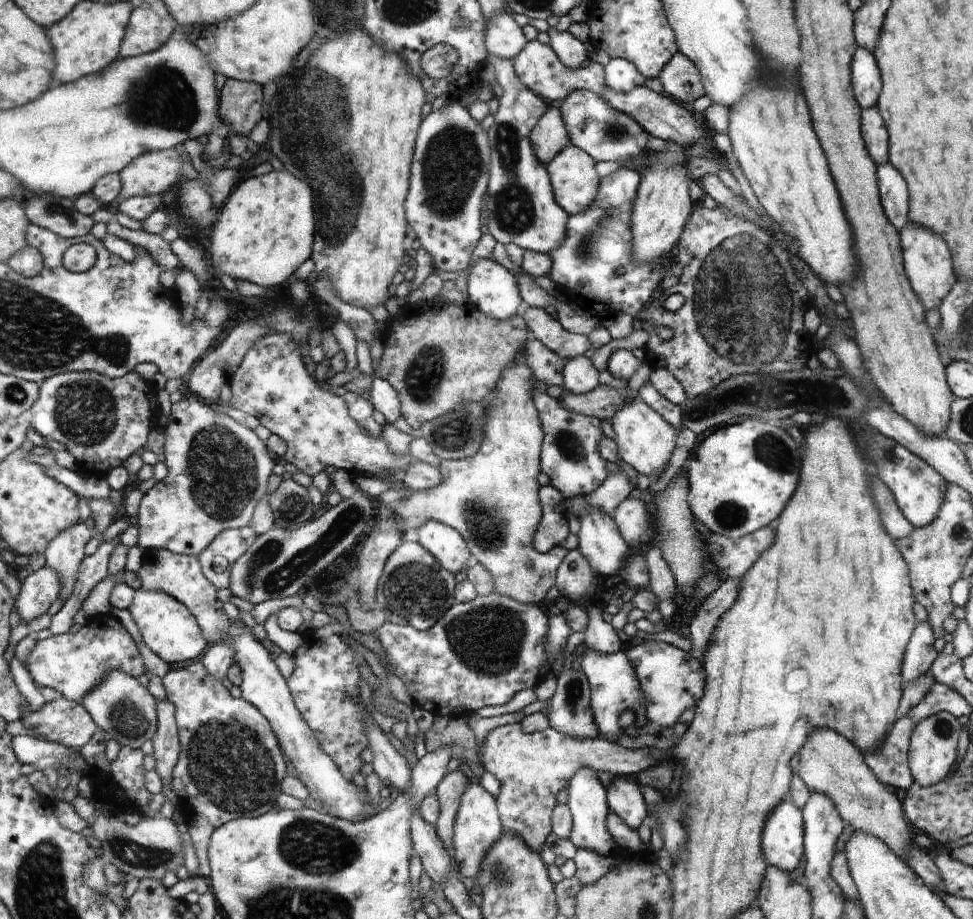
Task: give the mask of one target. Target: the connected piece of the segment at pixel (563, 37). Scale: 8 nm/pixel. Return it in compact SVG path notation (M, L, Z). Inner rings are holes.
M550 27L547 33L550 36L549 45L566 68L578 70L592 58L584 48L584 43L569 31L558 32L558 30Z

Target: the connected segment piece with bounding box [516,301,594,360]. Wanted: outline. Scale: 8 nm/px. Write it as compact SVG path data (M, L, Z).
M522 301L516 315L521 316L529 325L531 337L538 339L546 348L565 359L588 355L594 349L588 336L571 333L542 307L533 307Z

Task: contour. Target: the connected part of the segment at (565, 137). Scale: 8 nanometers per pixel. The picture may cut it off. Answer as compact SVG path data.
M550 105L532 132L533 149L545 167L570 145L568 128L561 117L559 105Z

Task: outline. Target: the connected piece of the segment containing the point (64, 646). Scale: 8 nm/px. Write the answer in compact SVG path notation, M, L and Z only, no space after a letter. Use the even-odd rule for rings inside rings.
M108 612L106 613L106 626L91 621L76 633L53 635L49 639L39 641L36 650L32 652L32 656L28 660L27 670L39 688L44 688L44 686L52 687L59 690L64 697L82 703L92 690L98 688L98 684L102 684L108 678L110 670L120 670L130 674L130 676L137 677L145 674L148 668L138 644L132 638L132 634L128 632L126 626L122 624L118 617L112 612Z

